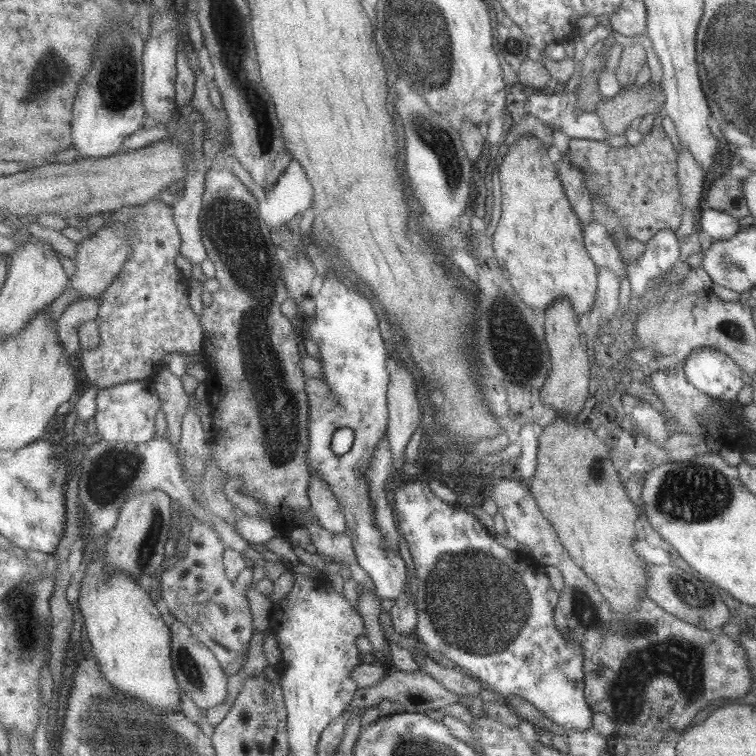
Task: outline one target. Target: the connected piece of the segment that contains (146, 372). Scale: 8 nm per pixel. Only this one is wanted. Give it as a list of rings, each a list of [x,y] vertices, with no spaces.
[[[153,199],[143,207],[127,206],[109,214],[109,225],[121,223],[128,228],[133,252],[118,277],[103,293],[99,303],[100,313],[96,321],[99,322],[102,343],[93,350],[82,349],[79,354],[90,386],[97,386],[99,389],[155,376],[157,371],[164,367],[165,354],[169,352],[199,355],[199,352],[206,347],[206,333],[202,320],[197,317],[189,304],[191,286],[189,278],[186,278],[175,264],[182,250],[183,239],[175,222],[173,205]]]

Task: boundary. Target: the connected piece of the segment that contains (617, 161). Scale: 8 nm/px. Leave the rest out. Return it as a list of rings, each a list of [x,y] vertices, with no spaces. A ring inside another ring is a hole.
[[[652,126],[635,145],[626,143],[620,147],[610,147],[596,140],[570,138],[568,149],[572,161],[580,168],[591,200],[593,196],[599,197],[604,205],[611,207],[620,220],[620,226],[631,238],[646,243],[659,229],[676,231],[679,228],[683,206],[677,186],[676,153],[661,127]]]

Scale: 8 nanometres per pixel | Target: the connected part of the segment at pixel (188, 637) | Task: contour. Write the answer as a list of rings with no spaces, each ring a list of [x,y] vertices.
[[[164,607],[163,610],[165,610],[165,614],[173,617],[173,623],[170,626],[173,636],[172,658],[175,666],[175,674],[181,686],[200,709],[209,710],[209,708],[213,708],[213,706],[223,704],[225,698],[227,698],[227,682],[229,682],[227,674],[223,672],[225,666],[222,666],[221,662],[208,646],[203,644],[203,642],[193,634],[189,626],[181,622],[166,607]]]

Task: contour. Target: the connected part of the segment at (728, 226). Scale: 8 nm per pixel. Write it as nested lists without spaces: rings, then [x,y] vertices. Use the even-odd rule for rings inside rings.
[[[707,206],[701,208],[699,226],[701,226],[702,236],[708,237],[712,241],[730,239],[741,230],[734,216]]]

